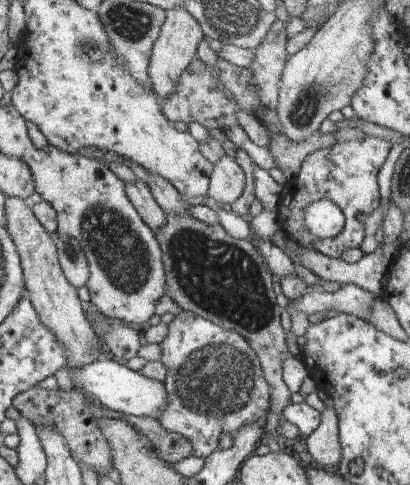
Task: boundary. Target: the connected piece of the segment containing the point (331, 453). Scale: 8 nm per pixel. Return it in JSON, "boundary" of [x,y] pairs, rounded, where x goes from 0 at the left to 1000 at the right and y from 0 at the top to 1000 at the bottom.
{"boundary":[[[793,841],[776,882],[744,905],[732,924],[759,957],[776,963],[824,961],[834,930],[827,909],[824,864],[817,843]]]}

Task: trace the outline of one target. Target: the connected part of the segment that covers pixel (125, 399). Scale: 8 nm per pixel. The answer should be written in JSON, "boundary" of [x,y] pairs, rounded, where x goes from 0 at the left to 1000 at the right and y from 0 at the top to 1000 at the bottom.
{"boundary":[[[276,736],[244,738],[227,748],[193,761],[149,757],[132,775],[139,779],[146,802],[220,810],[234,819],[263,845],[327,856],[334,860],[385,862],[407,839],[407,804],[393,784],[376,784],[351,775],[341,765],[322,763],[305,746],[280,742]]]}

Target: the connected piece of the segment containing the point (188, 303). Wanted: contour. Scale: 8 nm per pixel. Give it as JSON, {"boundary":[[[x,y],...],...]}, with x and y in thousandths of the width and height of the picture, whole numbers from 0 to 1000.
{"boundary":[[[466,441],[422,447],[405,443],[405,462],[395,478],[380,480],[402,553],[405,604],[446,641],[463,641],[551,680],[568,680],[590,691],[624,724],[637,746],[649,784],[659,794],[661,845],[683,856],[710,829],[710,808],[690,781],[690,746],[707,734],[700,693],[683,662],[688,637],[673,625],[673,606],[663,596],[671,571],[656,559],[646,532],[622,499],[561,487],[541,464],[515,464],[476,452]]]}

